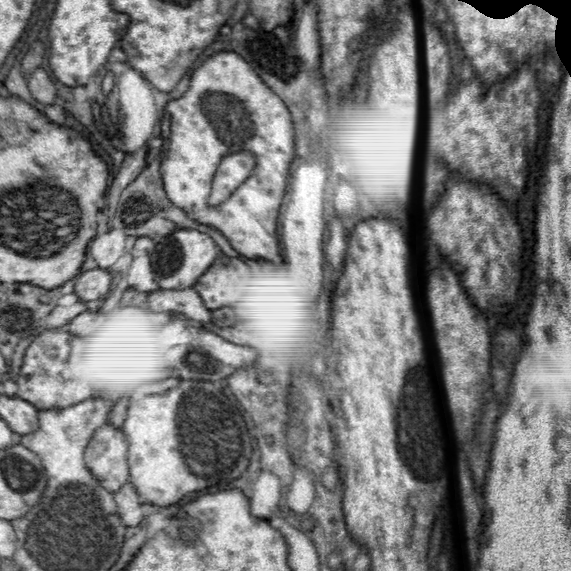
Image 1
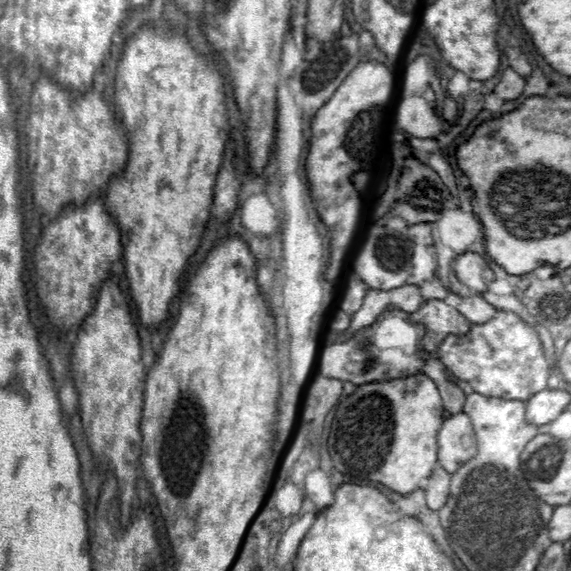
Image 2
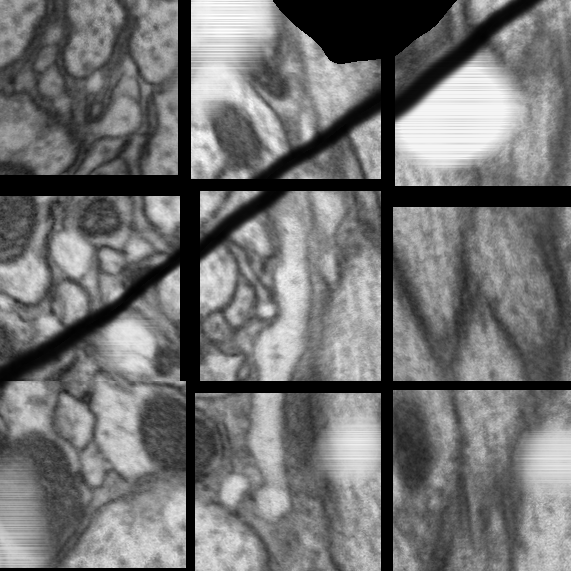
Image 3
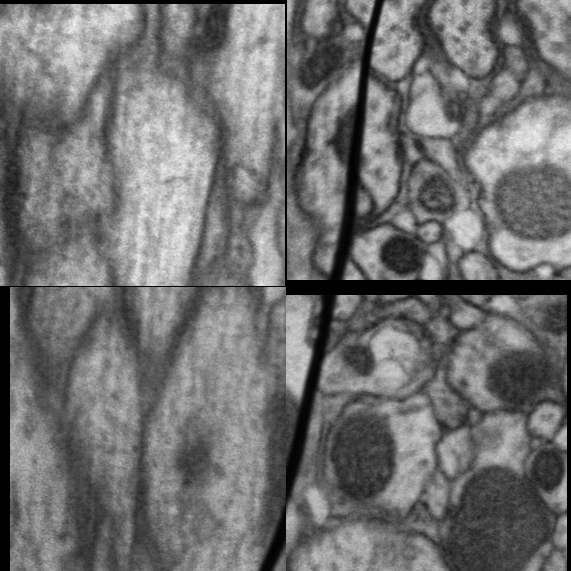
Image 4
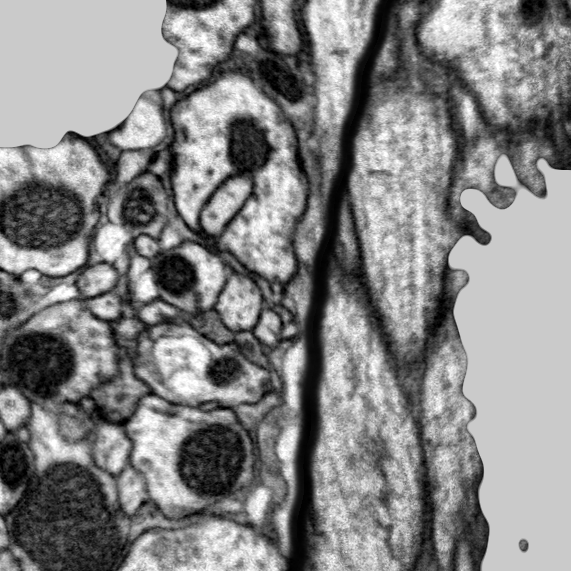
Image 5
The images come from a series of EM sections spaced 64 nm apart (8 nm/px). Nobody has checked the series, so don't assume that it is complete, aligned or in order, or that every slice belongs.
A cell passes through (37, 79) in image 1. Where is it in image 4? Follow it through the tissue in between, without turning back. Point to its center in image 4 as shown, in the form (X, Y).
(506, 85)

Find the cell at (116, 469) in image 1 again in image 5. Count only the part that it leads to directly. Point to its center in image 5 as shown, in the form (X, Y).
(110, 451)

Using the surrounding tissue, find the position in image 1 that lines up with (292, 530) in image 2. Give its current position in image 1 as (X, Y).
(296, 533)

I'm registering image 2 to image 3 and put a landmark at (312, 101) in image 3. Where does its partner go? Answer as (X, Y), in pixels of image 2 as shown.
(280, 93)

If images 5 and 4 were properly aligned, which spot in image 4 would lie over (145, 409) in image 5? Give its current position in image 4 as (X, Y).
(425, 410)

